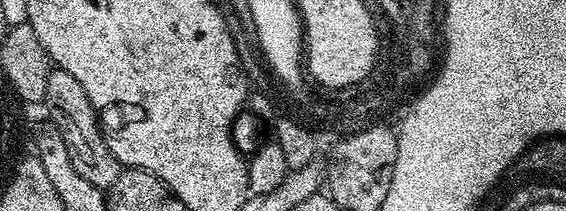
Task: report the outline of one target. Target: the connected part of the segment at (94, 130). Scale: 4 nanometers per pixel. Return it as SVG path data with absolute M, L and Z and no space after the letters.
M59 68L49 69L44 97L47 105L50 104L56 109L55 117L62 123L64 136L70 148L70 156L74 160L74 168L78 168L80 175L85 180L90 180L94 188L108 191L114 184L114 180L118 180L122 167L106 144L104 132L100 128L98 112L90 104L90 96L86 96L82 84L78 84L78 80L70 76L70 72Z

